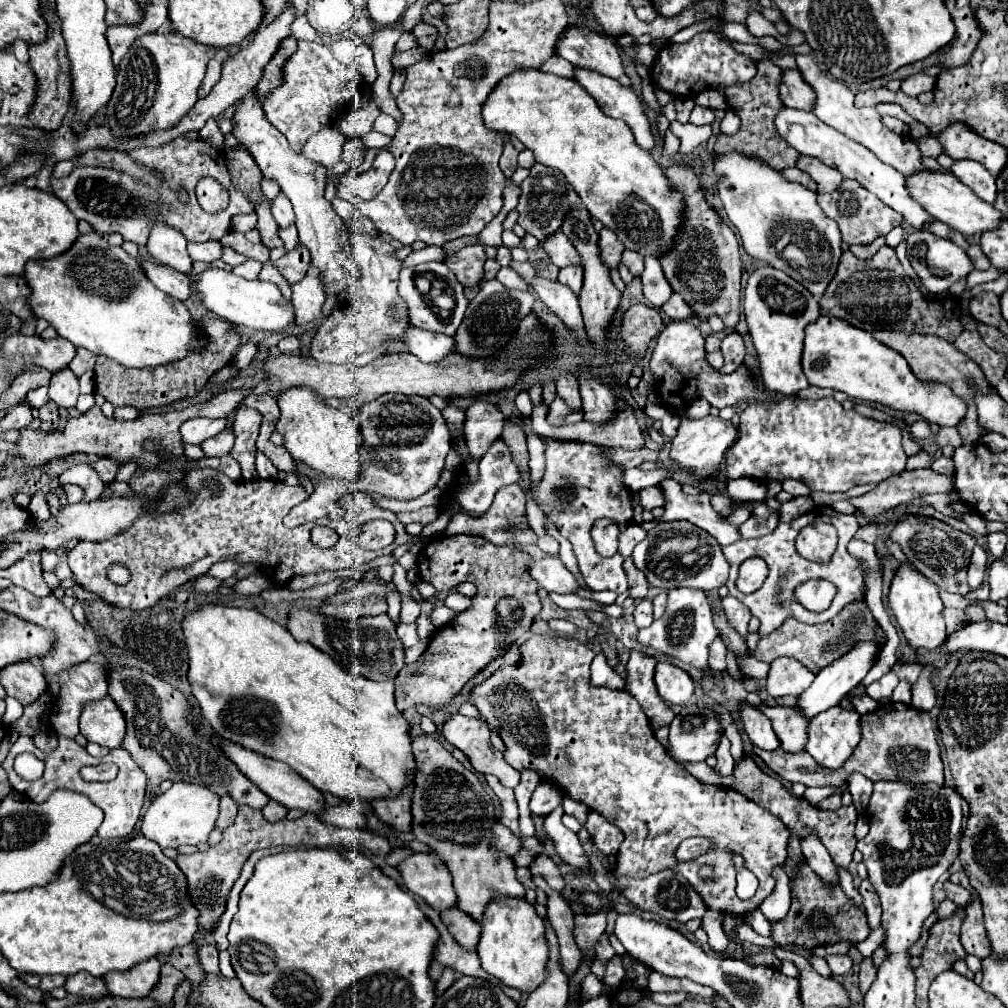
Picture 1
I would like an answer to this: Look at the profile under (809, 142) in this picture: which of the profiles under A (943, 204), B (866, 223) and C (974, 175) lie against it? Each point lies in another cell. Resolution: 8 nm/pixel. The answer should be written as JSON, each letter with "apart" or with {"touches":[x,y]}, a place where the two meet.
{"A":{"touches":[918,201]},"B":{"touches":[877,197]},"C":"apart"}

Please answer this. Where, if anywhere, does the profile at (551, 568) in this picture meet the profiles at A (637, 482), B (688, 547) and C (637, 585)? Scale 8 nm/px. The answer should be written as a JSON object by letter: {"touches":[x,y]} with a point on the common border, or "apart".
{"A":"apart","B":"apart","C":"apart"}

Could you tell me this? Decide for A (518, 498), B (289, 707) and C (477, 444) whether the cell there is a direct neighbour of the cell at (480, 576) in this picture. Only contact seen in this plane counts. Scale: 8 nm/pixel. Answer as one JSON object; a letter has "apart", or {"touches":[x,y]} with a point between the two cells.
{"A":{"touches":[482,536]},"B":{"touches":[394,698]},"C":"apart"}

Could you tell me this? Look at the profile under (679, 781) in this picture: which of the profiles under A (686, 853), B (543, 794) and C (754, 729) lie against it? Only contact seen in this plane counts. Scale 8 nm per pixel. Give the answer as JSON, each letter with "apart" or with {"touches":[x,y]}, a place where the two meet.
{"A":{"touches":[696,857]},"B":{"touches":[554,784]},"C":"apart"}

